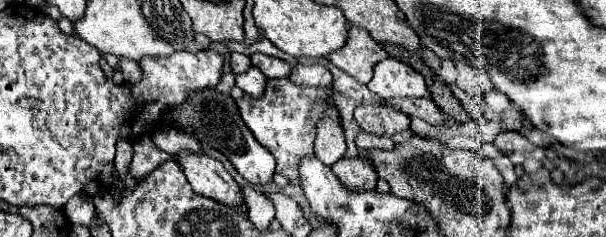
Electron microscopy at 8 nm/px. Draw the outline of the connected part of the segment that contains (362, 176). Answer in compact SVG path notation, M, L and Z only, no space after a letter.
M341 158L331 168L345 182L345 186L353 190L373 190L379 180L375 166L367 158Z

